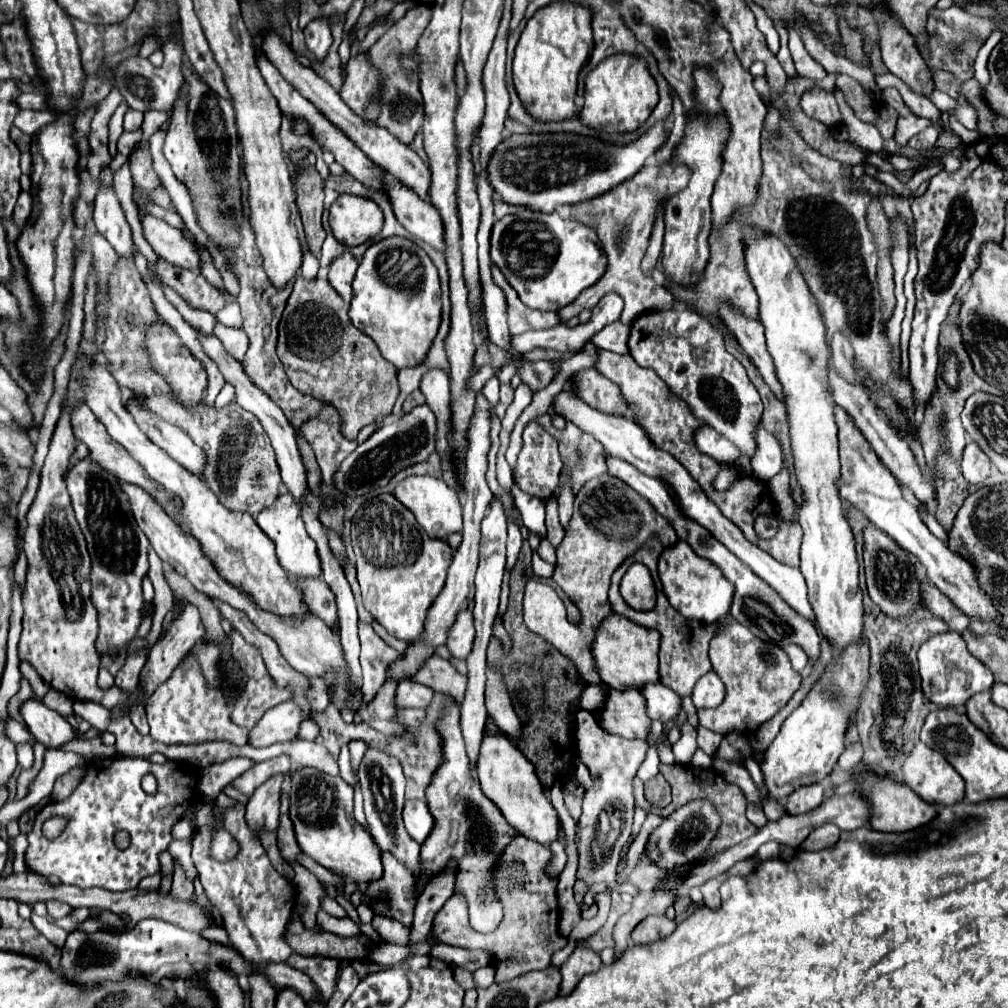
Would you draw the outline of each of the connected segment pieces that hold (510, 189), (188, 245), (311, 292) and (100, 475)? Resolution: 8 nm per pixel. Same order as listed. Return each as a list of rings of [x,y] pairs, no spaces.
[[[658,122],[630,144],[608,144],[600,136],[578,136],[570,132],[512,134],[490,156],[486,166],[488,182],[502,202],[510,206],[554,212],[560,204],[574,206],[592,200],[632,178],[664,146],[666,132],[666,122]]]
[[[154,216],[142,218],[142,228],[144,238],[150,242],[150,246],[156,250],[160,258],[176,266],[184,266],[188,270],[200,268],[198,246],[192,240],[188,240],[180,230]]]
[[[326,278],[296,280],[278,326],[278,358],[282,360],[286,374],[296,390],[316,400],[322,400],[324,404],[330,404],[338,410],[338,414],[342,416],[340,432],[342,436],[346,436],[346,440],[356,440],[360,428],[372,424],[376,416],[392,412],[392,406],[400,394],[396,378],[398,368],[388,364],[386,358],[382,358],[372,338],[352,326],[348,318],[348,304],[342,302],[340,294],[336,294],[336,290]]]
[[[82,458],[82,460],[76,464],[76,484],[78,484],[78,482],[82,484],[82,492],[76,492],[76,494],[82,494],[82,504],[74,504],[74,512],[76,512],[76,520],[78,520],[80,528],[82,528],[82,534],[86,536],[88,552],[90,552],[90,558],[92,558],[92,574],[90,574],[90,582],[92,582],[92,602],[94,602],[94,606],[96,606],[96,610],[98,610],[98,626],[100,626],[100,630],[98,630],[98,640],[96,640],[96,650],[98,650],[100,658],[104,658],[104,650],[108,650],[108,646],[116,646],[116,650],[122,650],[122,648],[136,636],[136,632],[138,632],[138,626],[140,626],[140,606],[144,606],[144,600],[142,600],[142,578],[148,574],[148,546],[150,546],[150,542],[148,542],[146,534],[138,528],[136,520],[132,518],[132,510],[130,510],[128,496],[124,494],[124,490],[122,490],[122,486],[120,486],[118,478],[116,478],[114,474],[110,474],[108,470],[104,470],[98,462],[94,462],[94,460],[90,460],[90,458]]]

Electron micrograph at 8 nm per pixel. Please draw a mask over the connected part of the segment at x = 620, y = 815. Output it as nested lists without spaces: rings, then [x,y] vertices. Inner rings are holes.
[[[580,710],[576,714],[574,726],[576,752],[578,758],[588,766],[594,786],[586,790],[582,802],[580,816],[580,846],[578,846],[578,872],[598,874],[608,886],[614,884],[618,856],[624,842],[632,834],[632,816],[634,816],[634,786],[632,780],[640,764],[646,758],[648,742],[640,740],[624,740],[620,736],[612,736],[604,732],[588,710]],[[622,822],[622,826],[620,826]]]

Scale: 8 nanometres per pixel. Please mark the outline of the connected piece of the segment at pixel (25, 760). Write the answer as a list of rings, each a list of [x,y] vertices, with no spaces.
[[[18,744],[16,750],[18,750],[18,762],[20,762],[20,766],[22,768],[32,768],[32,764],[34,764],[32,746],[30,744]]]

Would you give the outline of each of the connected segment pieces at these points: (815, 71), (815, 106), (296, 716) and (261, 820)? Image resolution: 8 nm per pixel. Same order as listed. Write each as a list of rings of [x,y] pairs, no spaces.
[[[790,30],[790,52],[792,52],[792,58],[794,58],[794,64],[796,64],[796,72],[804,78],[810,78],[814,82],[820,82],[824,76],[826,76],[826,70],[820,62],[816,62],[804,48],[798,32]]]
[[[802,96],[800,106],[806,116],[826,124],[828,128],[836,128],[842,124],[842,114],[834,96]]]
[[[282,702],[268,710],[264,718],[250,730],[248,744],[262,748],[276,742],[290,742],[298,736],[300,724],[312,720],[312,712],[304,712],[296,702]]]
[[[284,776],[268,778],[260,788],[254,790],[246,804],[248,828],[258,836],[260,830],[278,828],[278,808],[280,808],[280,786]]]

